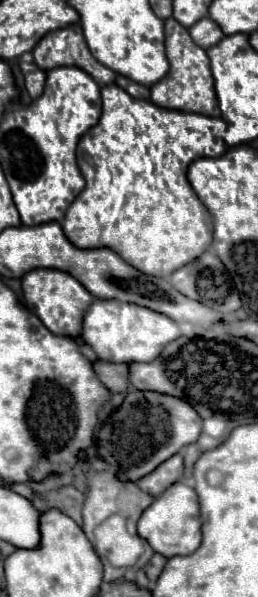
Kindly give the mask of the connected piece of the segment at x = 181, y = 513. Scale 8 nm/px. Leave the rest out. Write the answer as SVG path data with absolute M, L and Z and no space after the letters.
M173 483L167 491L163 491L141 515L137 523L139 537L145 539L155 553L169 557L175 555L191 555L201 545L201 515L199 515L199 503L197 493L193 487L185 483Z

